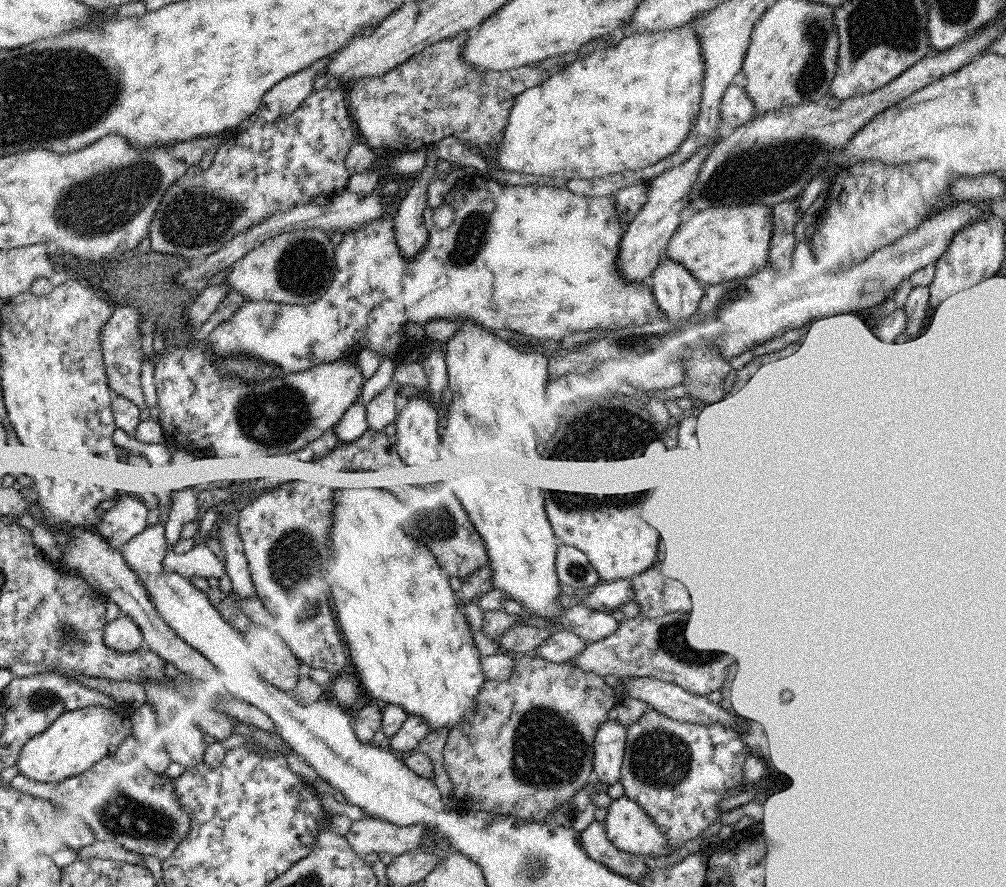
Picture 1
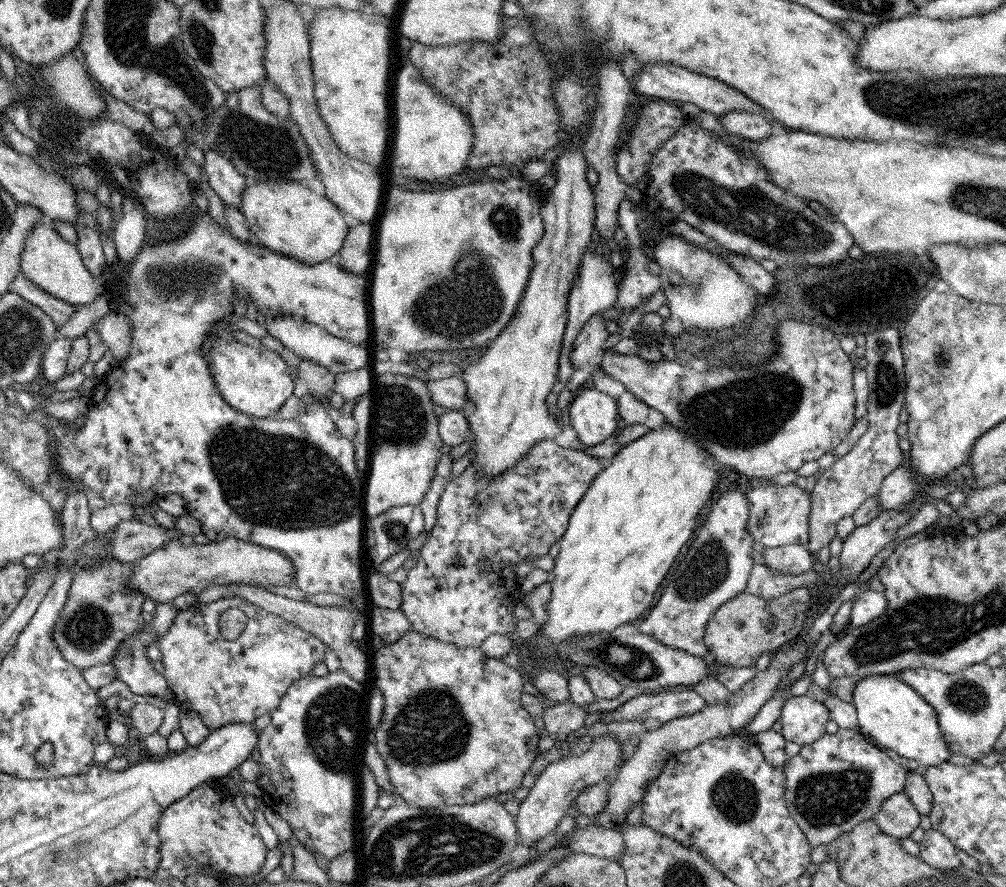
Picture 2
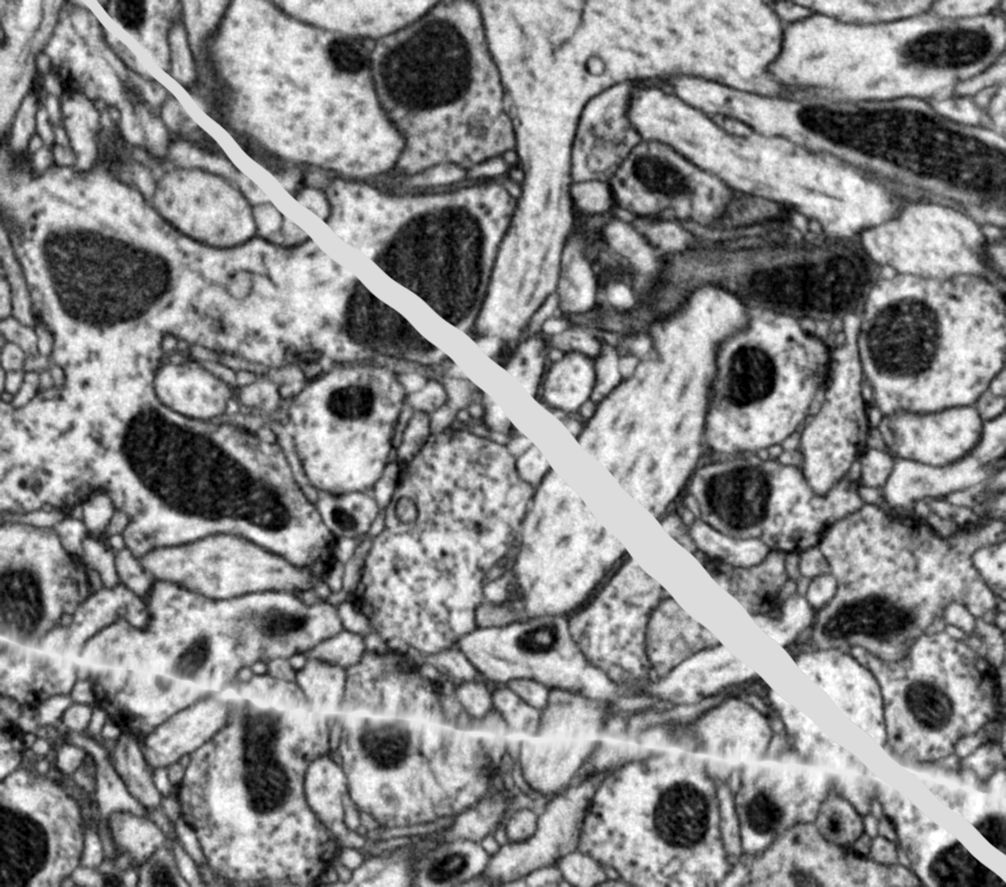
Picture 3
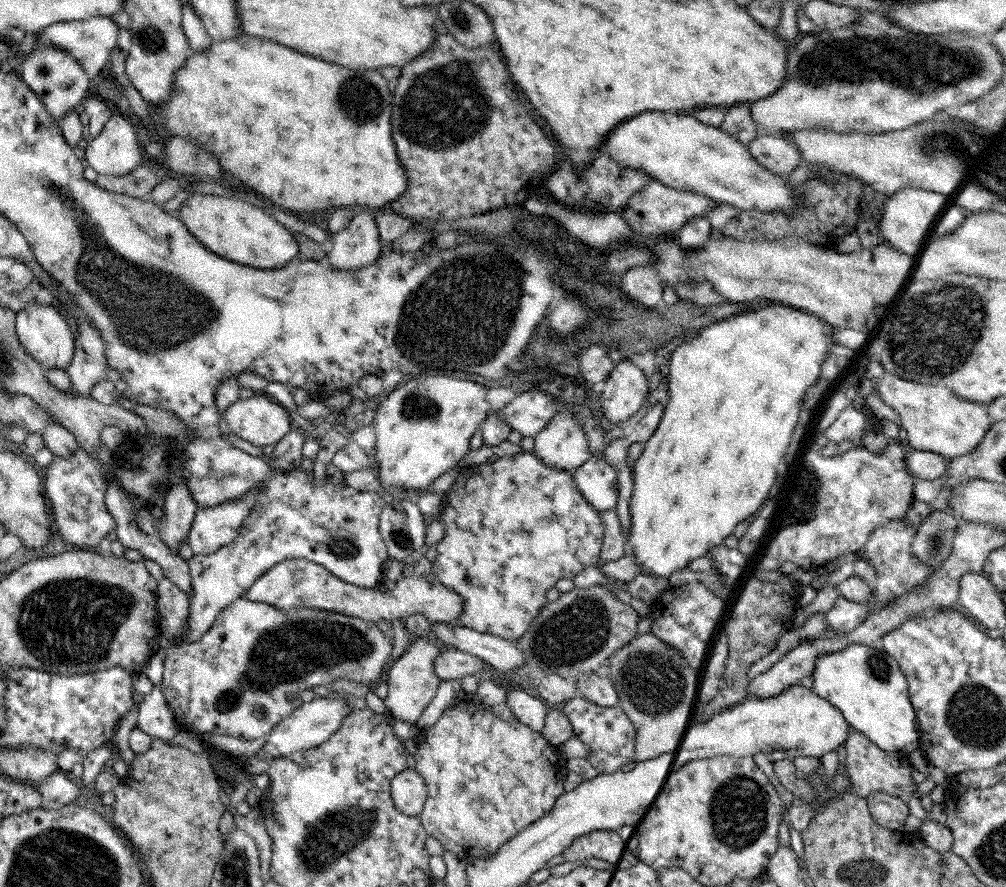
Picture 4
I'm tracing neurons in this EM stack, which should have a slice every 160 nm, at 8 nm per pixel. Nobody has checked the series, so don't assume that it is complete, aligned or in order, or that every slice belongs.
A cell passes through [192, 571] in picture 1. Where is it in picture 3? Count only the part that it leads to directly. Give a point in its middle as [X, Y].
[713, 544]

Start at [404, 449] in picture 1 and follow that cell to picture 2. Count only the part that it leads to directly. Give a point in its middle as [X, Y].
[593, 414]

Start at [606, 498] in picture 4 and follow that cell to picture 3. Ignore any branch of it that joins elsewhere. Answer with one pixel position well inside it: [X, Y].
[534, 465]

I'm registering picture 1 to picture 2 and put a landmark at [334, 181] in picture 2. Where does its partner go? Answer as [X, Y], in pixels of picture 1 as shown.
[704, 192]

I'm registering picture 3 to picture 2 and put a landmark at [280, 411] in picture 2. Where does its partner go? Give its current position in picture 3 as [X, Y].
[206, 413]

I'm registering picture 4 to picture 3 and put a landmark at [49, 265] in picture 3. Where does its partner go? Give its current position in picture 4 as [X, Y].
[104, 296]

